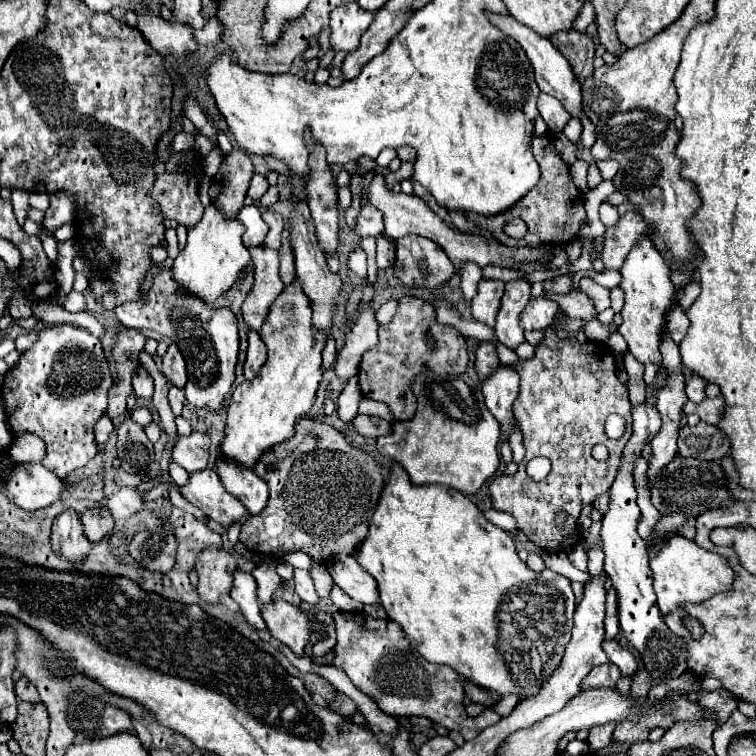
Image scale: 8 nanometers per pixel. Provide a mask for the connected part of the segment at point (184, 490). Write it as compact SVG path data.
M212 469L190 473L188 483L184 487L178 487L178 491L182 493L184 499L200 507L216 523L232 525L248 515L246 507L242 507L242 503L234 499L234 495L228 495L216 471Z

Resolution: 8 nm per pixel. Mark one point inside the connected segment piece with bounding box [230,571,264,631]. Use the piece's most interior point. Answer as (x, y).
(243, 591)

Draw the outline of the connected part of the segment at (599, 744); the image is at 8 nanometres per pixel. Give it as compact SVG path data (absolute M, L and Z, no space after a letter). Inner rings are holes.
M606 723L606 725L598 725L598 727L592 727L590 729L590 735L588 735L588 745L590 745L590 751L598 751L598 749L604 749L612 743L612 733L614 733L616 725L614 723Z

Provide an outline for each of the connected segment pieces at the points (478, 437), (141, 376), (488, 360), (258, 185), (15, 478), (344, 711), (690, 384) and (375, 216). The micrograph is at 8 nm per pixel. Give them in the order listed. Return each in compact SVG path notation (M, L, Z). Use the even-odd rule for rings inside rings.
M422 373L414 381L418 411L410 421L394 421L392 431L378 439L378 451L400 463L414 485L440 483L460 493L476 493L498 465L498 421L486 411L480 387L466 375Z
M140 365L132 377L132 389L134 389L134 395L136 397L144 397L144 399L150 399L152 393L154 393L154 385L152 385L152 377L150 373Z
M480 343L478 351L476 351L476 373L480 377L480 381L488 379L494 369L498 367L498 355L496 355L496 347L492 343Z
M254 173L252 183L250 183L250 189L248 189L248 197L252 197L252 199L260 199L260 197L266 193L266 189L268 189L268 179L266 179L264 175Z
M26 463L14 469L14 475L4 483L6 495L22 509L36 511L56 503L68 489L68 481L56 477L40 463Z
M342 693L336 695L336 701L330 703L330 709L338 711L340 715L354 715L354 713L356 713L356 705L354 705L354 701L352 701L350 697L342 695Z
M692 373L692 377L686 381L686 393L688 393L688 399L694 401L694 403L698 403L698 401L702 401L702 399L706 397L704 391L706 391L706 379L702 379L700 375Z
M366 203L362 207L362 213L360 213L360 221L356 225L356 233L358 235L378 235L384 231L384 217L382 217L382 211L376 209L374 205Z

